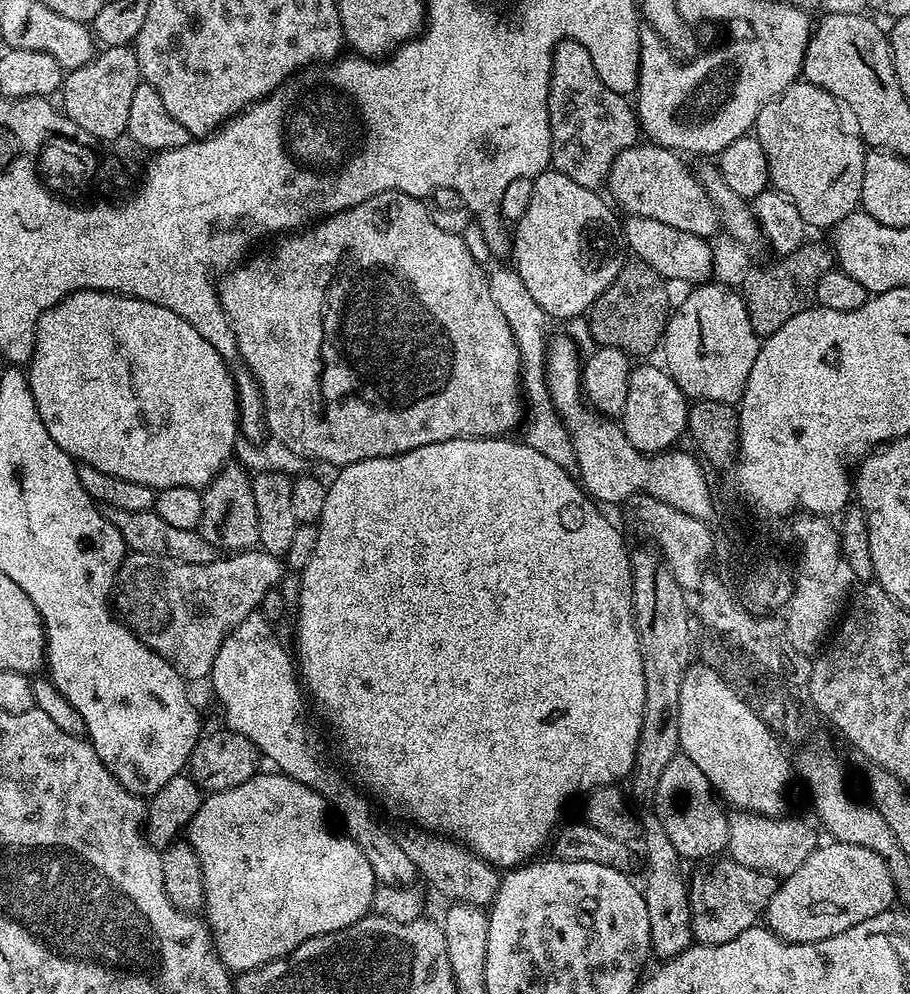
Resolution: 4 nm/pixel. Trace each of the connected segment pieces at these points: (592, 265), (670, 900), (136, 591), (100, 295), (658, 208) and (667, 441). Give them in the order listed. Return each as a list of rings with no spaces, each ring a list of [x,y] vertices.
[[[542,172],[532,180],[530,206],[526,206],[526,214],[515,221],[514,231],[511,233],[510,256],[511,259],[516,259],[516,273],[522,278],[522,286],[530,290],[530,298],[534,298],[545,316],[553,321],[575,321],[583,317],[598,294],[602,294],[602,290],[606,290],[606,286],[614,282],[614,274],[618,274],[618,270],[624,265],[626,245],[622,239],[621,221],[616,221],[616,216],[612,213],[613,205],[603,195],[600,197],[600,194],[595,188],[578,186],[578,182],[566,178],[566,174],[561,172]]]
[[[648,804],[637,809],[637,820],[640,823],[640,840],[644,842],[646,854],[646,886],[643,887],[644,901],[650,919],[650,936],[653,955],[659,959],[672,959],[692,944],[692,927],[688,904],[688,882],[682,874],[682,858],[674,850],[674,844],[663,829],[662,820],[655,809]]]
[[[249,550],[225,555],[206,566],[194,566],[158,554],[142,554],[129,551],[116,575],[114,611],[136,637],[150,650],[154,650],[185,681],[211,677],[214,658],[234,626],[243,622],[250,613],[263,605],[266,594],[277,587],[282,577],[281,557],[272,556],[263,550]]]
[[[71,292],[65,300],[46,309],[36,320],[36,341],[32,358],[26,365],[26,375],[34,394],[34,406],[38,406],[42,426],[46,426],[50,438],[54,438],[54,442],[58,442],[58,446],[62,446],[62,450],[66,450],[73,460],[94,466],[94,470],[102,470],[102,474],[126,478],[126,482],[138,482],[157,490],[170,486],[190,486],[203,490],[233,459],[232,447],[236,444],[236,436],[238,440],[238,413],[236,382],[229,361],[220,357],[218,350],[214,350],[214,346],[210,346],[210,342],[206,342],[206,338],[202,338],[202,334],[198,334],[198,330],[194,330],[186,318],[178,318],[178,314],[174,314],[174,310],[166,310],[166,306],[154,306],[154,302],[122,296],[118,292]]]
[[[637,142],[614,158],[606,181],[607,195],[617,205],[620,203],[628,216],[654,218],[654,222],[678,226],[678,230],[686,230],[686,234],[715,237],[721,222],[714,202],[708,197],[701,177],[697,173],[695,176],[680,160],[683,159],[670,148],[651,142]]]
[[[648,362],[633,367],[626,390],[626,406],[618,417],[618,423],[626,438],[630,438],[630,446],[645,454],[664,454],[680,435],[683,437],[687,433],[690,401],[659,363],[644,363]]]

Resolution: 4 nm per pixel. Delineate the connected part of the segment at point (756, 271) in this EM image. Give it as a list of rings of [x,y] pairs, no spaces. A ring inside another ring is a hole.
[[[805,242],[798,246],[798,250],[773,261],[773,264],[768,264],[765,268],[752,266],[742,285],[746,310],[750,314],[750,326],[754,326],[756,335],[761,338],[772,336],[782,330],[782,326],[786,326],[794,314],[802,314],[807,308],[813,307],[818,280],[834,268],[836,254],[827,243]]]

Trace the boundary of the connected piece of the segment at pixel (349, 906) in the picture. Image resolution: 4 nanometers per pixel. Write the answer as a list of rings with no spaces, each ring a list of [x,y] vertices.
[[[279,770],[261,771],[251,776],[242,786],[230,786],[230,790],[207,793],[201,799],[194,818],[190,818],[186,829],[186,842],[198,854],[198,862],[202,866],[202,878],[204,879],[204,907],[203,911],[208,912],[206,923],[208,931],[212,934],[212,942],[216,945],[216,953],[220,960],[233,973],[239,974],[249,972],[251,968],[261,968],[263,964],[269,964],[271,960],[280,960],[283,956],[290,956],[292,951],[302,942],[306,942],[315,936],[330,934],[342,930],[346,926],[354,926],[364,916],[372,912],[372,899],[376,893],[377,879],[374,870],[370,868],[370,862],[366,860],[366,854],[349,836],[339,831],[332,832],[328,825],[328,812],[330,805],[319,792],[310,790],[310,786],[302,786],[294,778],[284,775]]]

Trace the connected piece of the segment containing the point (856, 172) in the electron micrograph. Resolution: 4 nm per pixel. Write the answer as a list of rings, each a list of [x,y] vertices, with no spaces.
[[[807,82],[791,84],[758,110],[754,135],[766,150],[771,187],[798,206],[809,229],[830,230],[860,208],[866,145],[854,114],[834,94]]]

